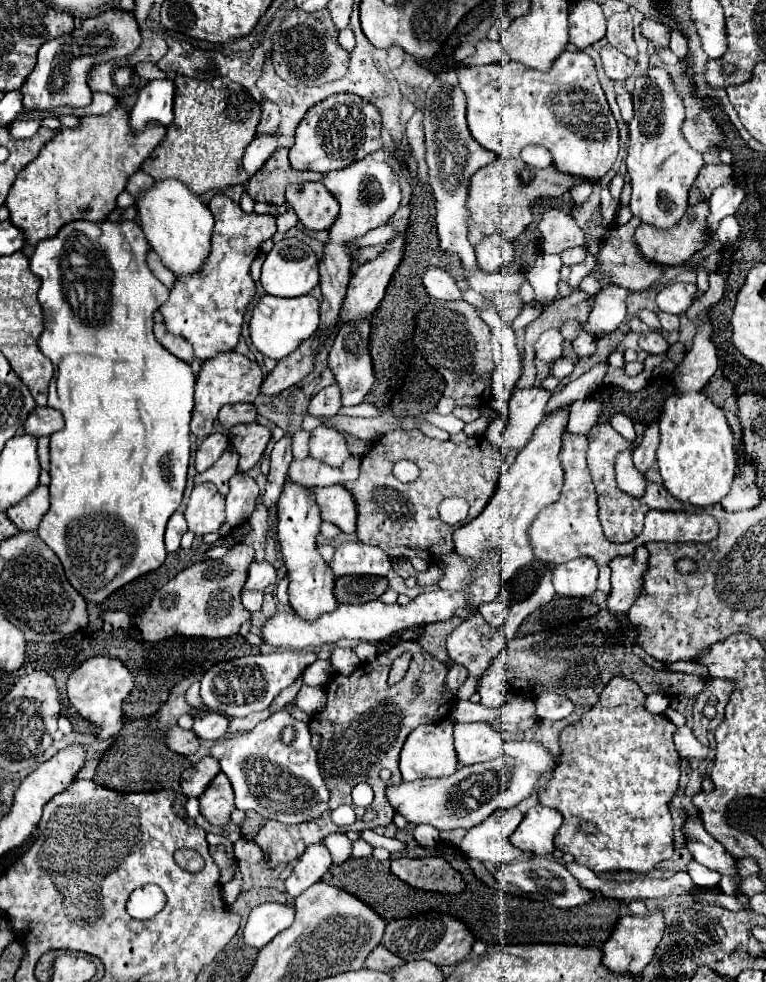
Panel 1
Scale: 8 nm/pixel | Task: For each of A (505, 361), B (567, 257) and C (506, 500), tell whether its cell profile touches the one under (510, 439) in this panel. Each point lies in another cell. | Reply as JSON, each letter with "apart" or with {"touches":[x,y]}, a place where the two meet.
{"A":{"touches":[508,405]},"B":"apart","C":{"touches":[533,431]}}

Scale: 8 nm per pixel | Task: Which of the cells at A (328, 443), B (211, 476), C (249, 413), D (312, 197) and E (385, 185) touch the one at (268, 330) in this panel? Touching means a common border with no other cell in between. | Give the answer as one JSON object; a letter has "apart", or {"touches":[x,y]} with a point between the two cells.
{"A":"apart","B":"apart","C":"apart","D":"apart","E":{"touches":[319,316]}}

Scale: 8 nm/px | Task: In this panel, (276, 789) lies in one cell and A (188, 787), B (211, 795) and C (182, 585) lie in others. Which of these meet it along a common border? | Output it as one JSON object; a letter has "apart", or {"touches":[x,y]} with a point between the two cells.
{"A":{"touches":[214,760]},"B":{"touches":[231,786]},"C":"apart"}

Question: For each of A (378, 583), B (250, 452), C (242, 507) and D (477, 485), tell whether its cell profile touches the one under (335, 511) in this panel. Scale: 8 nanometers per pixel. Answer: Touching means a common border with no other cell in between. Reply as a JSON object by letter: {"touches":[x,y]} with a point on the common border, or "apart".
{"A":"apart","B":"apart","C":"apart","D":{"touches":[354,505]}}

